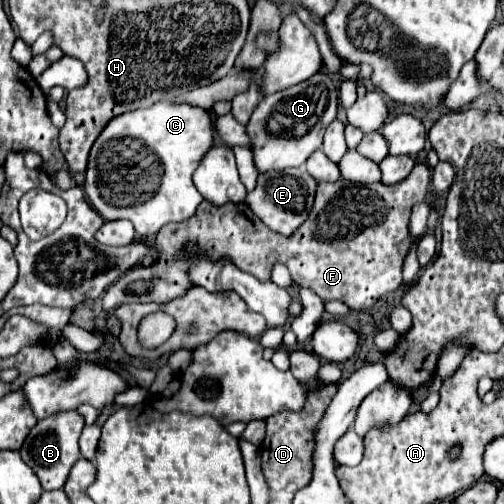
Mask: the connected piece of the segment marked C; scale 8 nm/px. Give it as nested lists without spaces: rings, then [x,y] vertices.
[[[155,102],[145,110],[133,110],[129,114],[121,114],[105,126],[97,142],[93,144],[83,190],[89,202],[93,204],[93,208],[105,220],[127,218],[133,222],[137,234],[155,236],[165,224],[181,222],[195,214],[203,198],[197,192],[191,176],[201,164],[203,156],[213,148],[213,140],[215,140],[215,126],[211,120],[211,112],[199,106]]]

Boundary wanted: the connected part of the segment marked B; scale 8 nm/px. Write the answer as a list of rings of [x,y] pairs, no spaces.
[[[67,410],[67,412],[53,414],[49,418],[43,418],[31,428],[27,440],[21,446],[21,458],[25,464],[33,468],[43,490],[57,490],[65,486],[71,466],[81,458],[79,436],[83,432],[83,426],[85,426],[83,416],[75,410]]]

